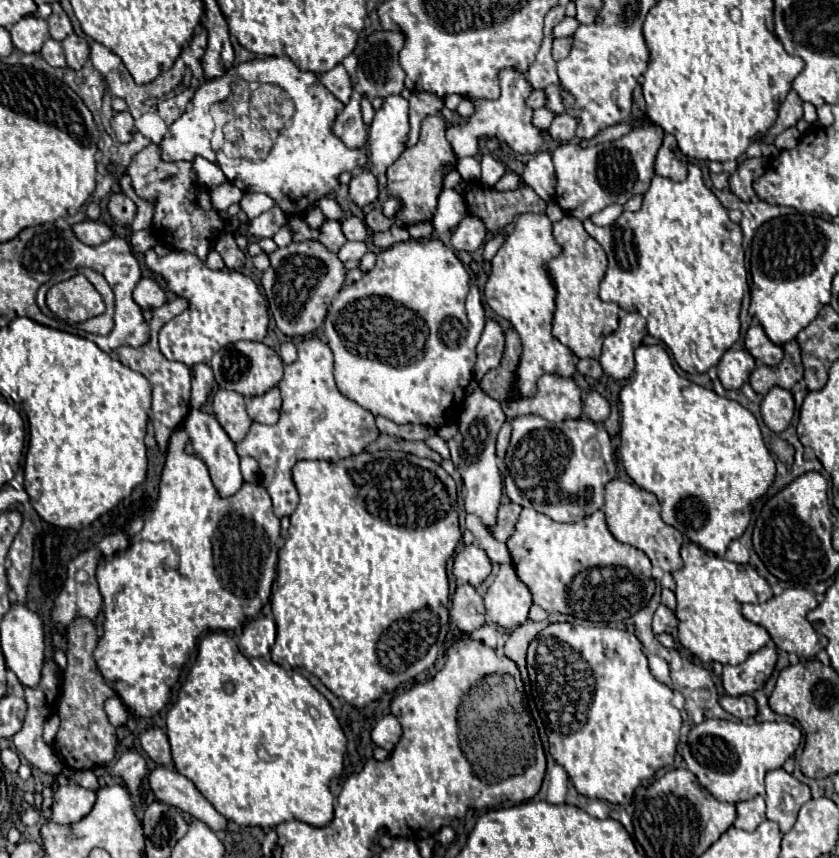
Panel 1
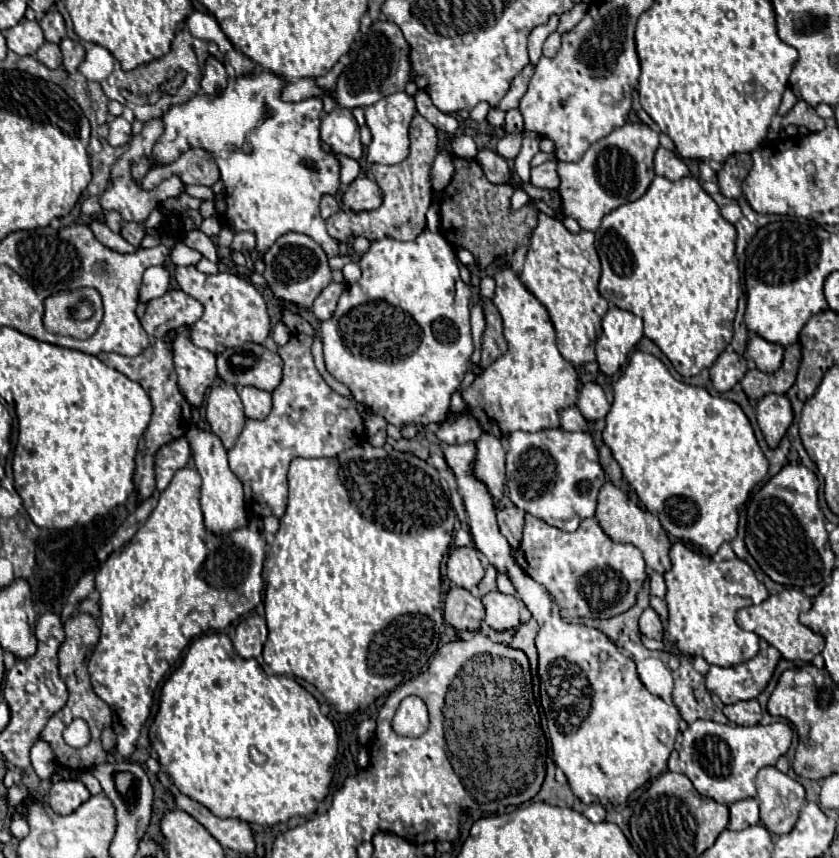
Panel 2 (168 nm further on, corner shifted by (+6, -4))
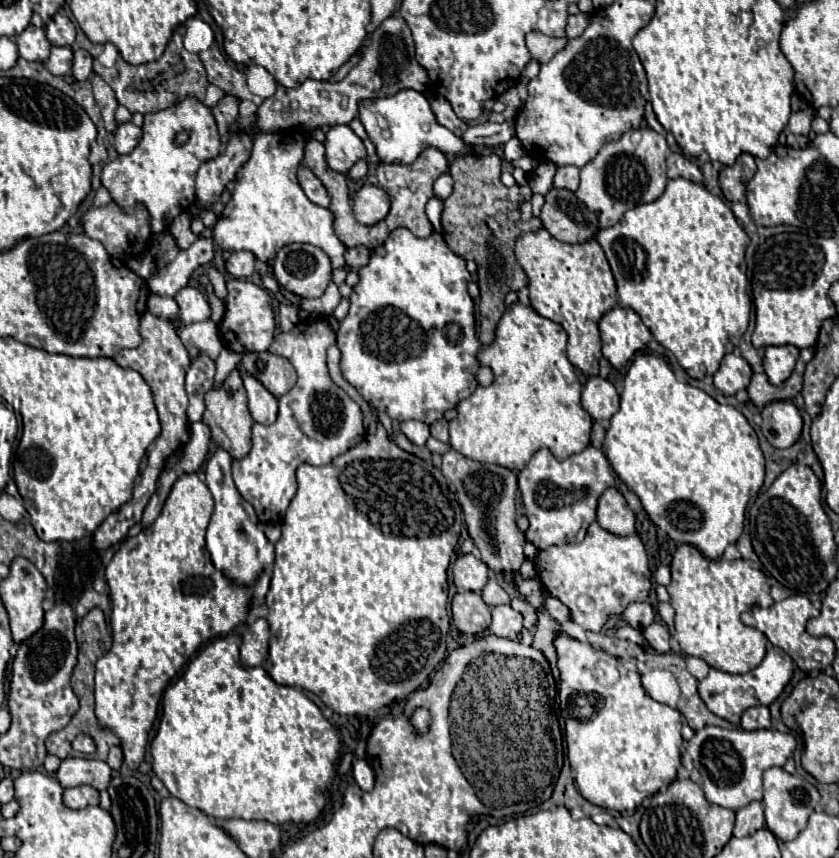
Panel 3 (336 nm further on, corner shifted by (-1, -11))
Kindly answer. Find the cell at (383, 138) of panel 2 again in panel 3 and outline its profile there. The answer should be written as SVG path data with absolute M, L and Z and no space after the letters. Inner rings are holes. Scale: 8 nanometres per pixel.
M411 89L399 91L389 99L363 101L359 105L359 119L365 125L369 139L373 141L377 155L383 163L413 163L425 147L437 147L443 153L469 153L471 147L465 145L463 139L453 135L449 129L441 127L435 121L435 115L427 103L427 99Z

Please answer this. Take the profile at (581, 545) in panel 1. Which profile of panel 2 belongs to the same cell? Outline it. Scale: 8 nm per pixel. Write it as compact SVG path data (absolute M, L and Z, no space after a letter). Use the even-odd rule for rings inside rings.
M526 514L524 536L520 542L524 568L530 578L540 582L556 600L566 622L580 618L610 618L626 612L646 580L642 552L632 544L614 542L596 522L586 518L576 532L550 528L542 520Z

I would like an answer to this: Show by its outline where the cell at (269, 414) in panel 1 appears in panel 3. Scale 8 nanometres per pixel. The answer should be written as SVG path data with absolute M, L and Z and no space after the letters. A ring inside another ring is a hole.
M251 375L243 377L247 397L249 397L249 411L253 421L271 425L277 419L277 399Z

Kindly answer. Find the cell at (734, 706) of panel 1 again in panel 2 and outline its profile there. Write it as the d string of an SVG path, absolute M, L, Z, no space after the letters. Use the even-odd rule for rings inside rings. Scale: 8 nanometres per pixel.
M758 700L740 701L732 704L732 706L726 706L724 714L726 714L726 718L730 722L740 724L740 726L754 726L754 724L758 724L762 720Z

